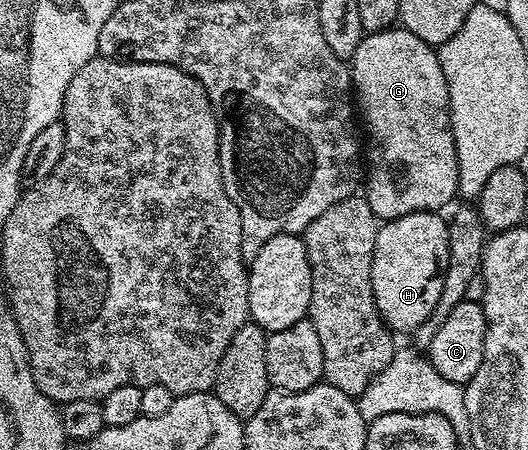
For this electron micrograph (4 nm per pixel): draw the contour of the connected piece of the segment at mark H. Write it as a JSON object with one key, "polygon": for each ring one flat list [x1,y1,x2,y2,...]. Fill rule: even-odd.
{"polygon":[[413,212,412,214,404,214,395,220,385,221,379,227,376,234,376,250,372,254,372,294,374,295,374,305,376,310,382,315,382,320,390,329,391,333,406,332,413,334,416,329,426,321,428,314,432,314,432,310,436,310,436,302,440,302,440,290,444,290,444,274,448,266,448,242,450,241,450,225,447,217,438,212]]}

